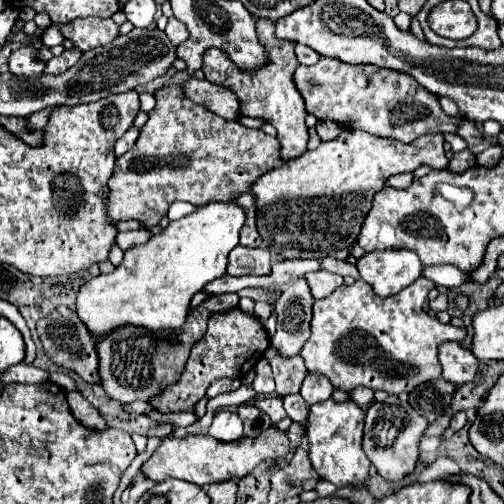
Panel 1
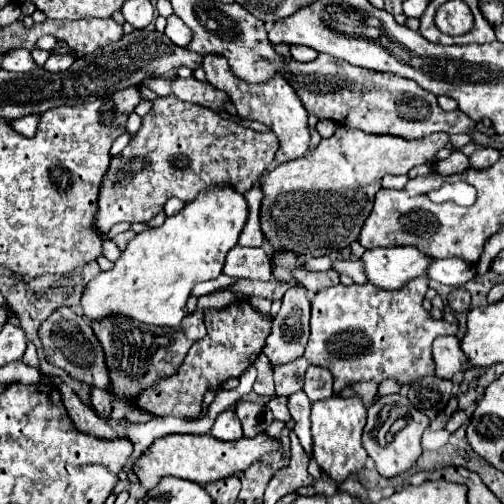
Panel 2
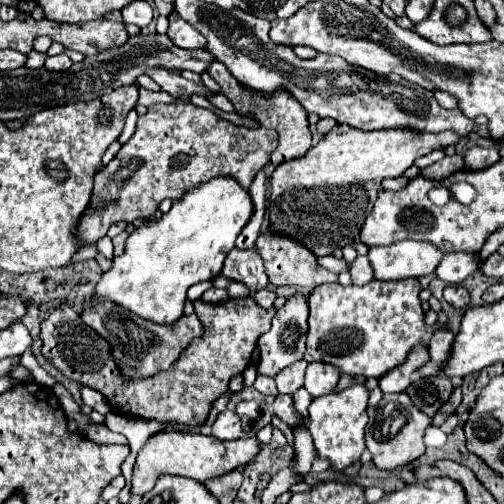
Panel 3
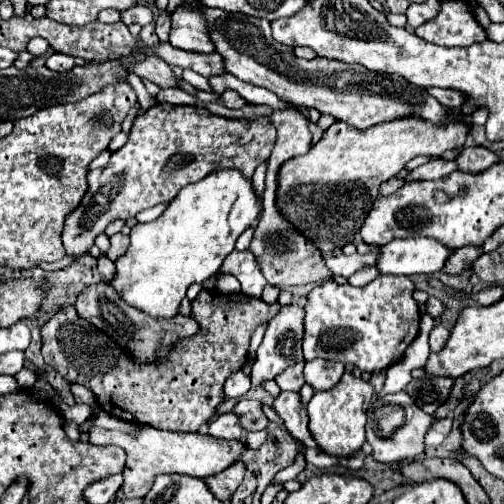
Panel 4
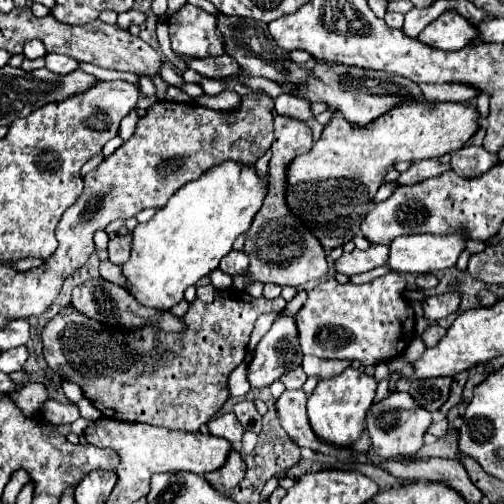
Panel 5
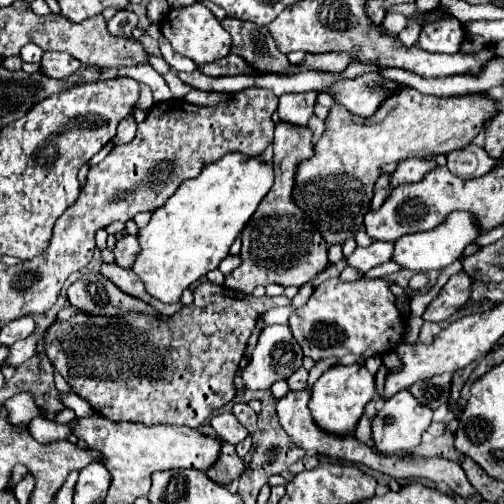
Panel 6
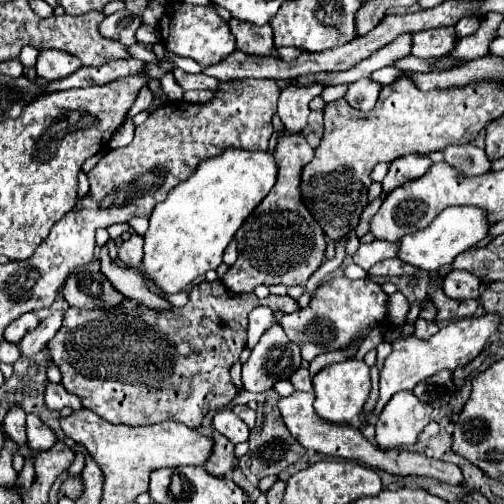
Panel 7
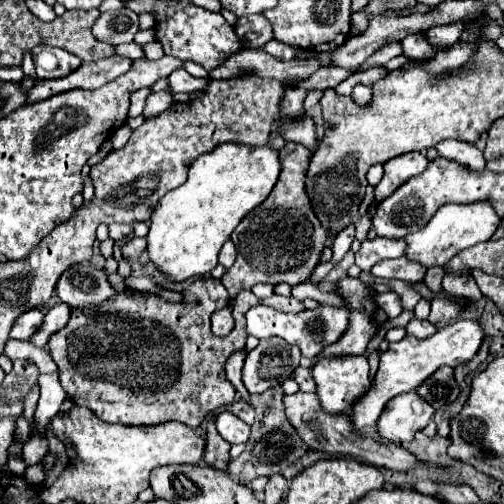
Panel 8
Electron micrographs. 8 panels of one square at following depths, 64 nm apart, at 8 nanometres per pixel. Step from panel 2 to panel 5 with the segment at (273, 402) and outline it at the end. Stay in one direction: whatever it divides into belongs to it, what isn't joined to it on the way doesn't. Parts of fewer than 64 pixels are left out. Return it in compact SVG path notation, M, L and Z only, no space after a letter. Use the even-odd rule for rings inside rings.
M286 390L276 400L278 418L282 422L282 428L288 432L288 436L302 448L310 448L314 452L332 454L336 458L352 458L354 454L350 450L340 452L338 448L328 448L328 444L320 444L316 436L312 436L312 428L308 424L306 416L306 394L302 390Z

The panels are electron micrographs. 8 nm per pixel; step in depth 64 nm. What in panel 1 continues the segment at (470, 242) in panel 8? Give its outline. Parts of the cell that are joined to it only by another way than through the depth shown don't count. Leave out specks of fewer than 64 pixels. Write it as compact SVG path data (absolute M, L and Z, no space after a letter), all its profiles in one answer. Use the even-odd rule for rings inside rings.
M408 250L368 252L358 262L358 272L378 296L398 294L422 274L420 258Z

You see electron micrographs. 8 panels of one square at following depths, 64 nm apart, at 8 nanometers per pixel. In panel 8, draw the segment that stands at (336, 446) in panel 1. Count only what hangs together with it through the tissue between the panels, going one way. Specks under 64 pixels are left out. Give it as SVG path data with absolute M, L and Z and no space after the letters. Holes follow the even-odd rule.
M342 356L342 358L332 358L332 360L320 360L312 368L312 376L316 382L316 394L318 394L320 406L328 414L350 414L354 404L370 388L366 356Z

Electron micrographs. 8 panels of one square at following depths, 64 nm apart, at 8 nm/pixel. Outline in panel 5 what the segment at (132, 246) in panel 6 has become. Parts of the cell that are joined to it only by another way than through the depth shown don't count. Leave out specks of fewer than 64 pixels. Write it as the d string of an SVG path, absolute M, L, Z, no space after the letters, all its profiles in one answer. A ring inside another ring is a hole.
M126 234L126 236L112 236L110 238L110 244L108 244L108 260L114 262L114 264L122 264L124 260L128 260L130 256L130 248L132 248L132 236Z

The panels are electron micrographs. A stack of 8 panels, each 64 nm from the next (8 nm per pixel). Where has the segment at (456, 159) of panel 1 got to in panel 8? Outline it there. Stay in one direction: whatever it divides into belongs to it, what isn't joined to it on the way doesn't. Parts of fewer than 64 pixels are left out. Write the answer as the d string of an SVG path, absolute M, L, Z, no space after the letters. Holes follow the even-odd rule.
M408 152L404 156L396 156L384 164L384 178L376 186L376 202L382 202L388 198L398 186L402 186L406 180L422 174L428 168L430 160L422 152Z

